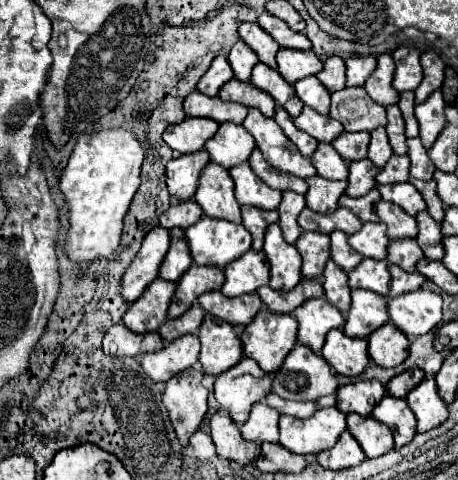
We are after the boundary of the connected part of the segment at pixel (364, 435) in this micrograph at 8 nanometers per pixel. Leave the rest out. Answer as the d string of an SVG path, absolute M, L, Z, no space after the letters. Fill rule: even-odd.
M350 413L348 431L354 435L354 439L358 439L366 457L380 457L390 449L394 449L392 431L384 423L376 421L374 417L362 417L362 415Z

